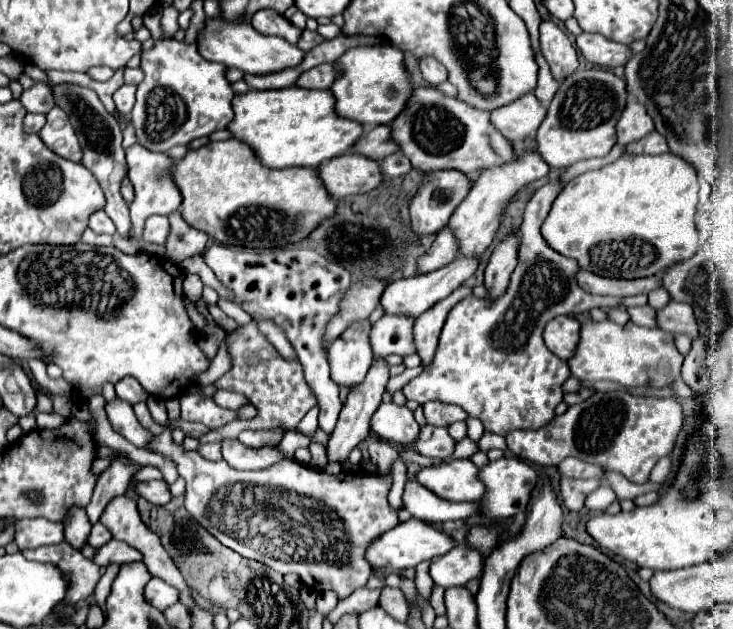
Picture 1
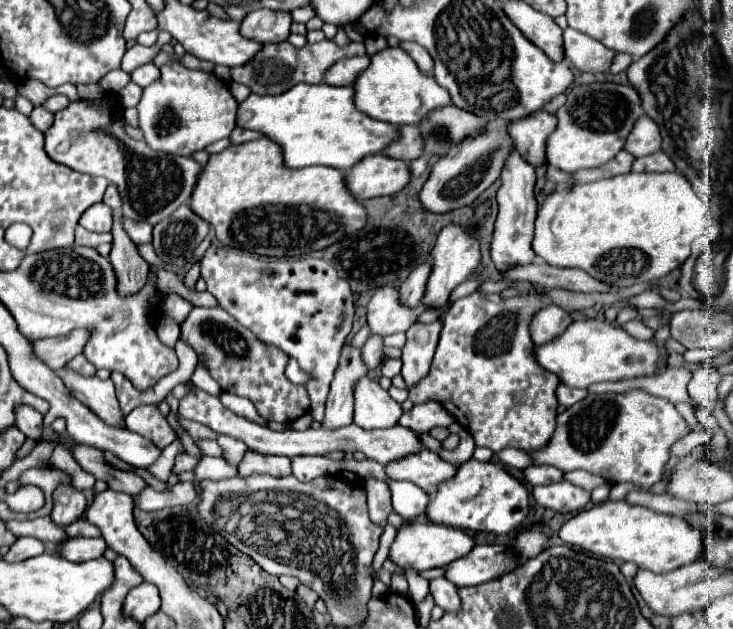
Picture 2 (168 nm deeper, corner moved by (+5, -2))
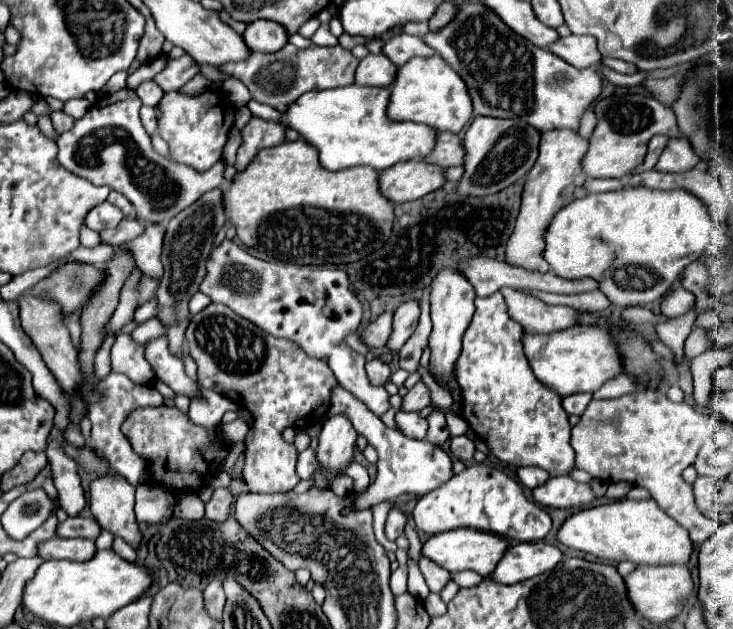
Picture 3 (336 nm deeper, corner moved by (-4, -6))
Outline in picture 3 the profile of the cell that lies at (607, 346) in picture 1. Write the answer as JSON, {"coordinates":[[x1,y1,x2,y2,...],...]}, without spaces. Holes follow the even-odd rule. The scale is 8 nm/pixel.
{"coordinates":[[576,324,548,336,524,334,524,352,536,378,560,396,594,392,604,382,620,376,620,354,616,354,616,342,612,342,612,334,600,326]]}

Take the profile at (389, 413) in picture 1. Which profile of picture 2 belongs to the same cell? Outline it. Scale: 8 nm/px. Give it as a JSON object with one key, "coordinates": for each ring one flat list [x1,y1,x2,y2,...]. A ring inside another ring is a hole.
{"coordinates":[[363,376,355,384,355,424,373,430,373,428,391,428,397,424,401,406,389,396,387,390,379,386,377,380]]}

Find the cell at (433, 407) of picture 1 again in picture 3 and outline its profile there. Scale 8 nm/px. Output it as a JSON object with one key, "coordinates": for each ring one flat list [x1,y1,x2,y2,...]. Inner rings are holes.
{"coordinates":[[398,412,396,422,400,426,400,432,404,432,410,438,422,440,426,436,428,422,426,422,426,418,420,416,420,412]]}

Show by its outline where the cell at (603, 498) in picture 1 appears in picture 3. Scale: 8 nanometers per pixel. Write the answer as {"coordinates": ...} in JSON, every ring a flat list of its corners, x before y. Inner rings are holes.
{"coordinates":[[628,482,610,484,608,490,606,490,606,498,610,498,610,500,622,500,622,498,628,494,630,488,632,488,632,484,628,484]]}

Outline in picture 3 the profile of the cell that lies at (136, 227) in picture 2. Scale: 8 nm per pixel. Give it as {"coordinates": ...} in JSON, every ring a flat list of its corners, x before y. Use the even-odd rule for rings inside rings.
{"coordinates":[[124,218,116,228,102,230,100,236,102,236,104,244,118,246,118,244,124,244,128,240,138,238,142,232,144,232,144,224,142,222,138,222,136,218]]}

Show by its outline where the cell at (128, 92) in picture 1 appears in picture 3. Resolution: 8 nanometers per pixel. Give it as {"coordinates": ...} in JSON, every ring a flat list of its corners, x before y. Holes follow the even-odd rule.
{"coordinates":[[152,80,150,82,142,82,138,88,136,88,136,94,138,94,138,98,142,100,142,104,144,106,156,106,158,102,160,102,160,98,162,98,162,88,158,86,158,84,154,84]]}

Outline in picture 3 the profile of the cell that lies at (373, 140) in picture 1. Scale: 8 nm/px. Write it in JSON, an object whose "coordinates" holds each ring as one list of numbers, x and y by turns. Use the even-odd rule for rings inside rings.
{"coordinates":[[438,132,432,154,424,156,422,160,426,160,428,164,436,164,440,168,450,168,450,166,460,166,462,158,464,158,464,148,458,136,452,132]]}

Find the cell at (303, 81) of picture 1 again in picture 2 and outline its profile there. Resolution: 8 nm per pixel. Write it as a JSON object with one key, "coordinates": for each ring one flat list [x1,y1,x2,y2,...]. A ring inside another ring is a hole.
{"coordinates":[[369,56,339,60,339,62,335,62,335,66,331,70,327,70,323,82,331,84,331,86,351,86,369,64,371,64]]}

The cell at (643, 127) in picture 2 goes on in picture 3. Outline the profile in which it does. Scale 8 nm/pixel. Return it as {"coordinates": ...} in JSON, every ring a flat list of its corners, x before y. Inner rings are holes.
{"coordinates":[[670,138,664,154,656,162,656,170,662,172,684,172,698,164,698,156,692,152,692,146,686,138]]}

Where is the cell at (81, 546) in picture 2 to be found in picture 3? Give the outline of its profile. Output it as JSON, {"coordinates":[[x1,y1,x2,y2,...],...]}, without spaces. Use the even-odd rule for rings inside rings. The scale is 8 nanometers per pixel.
{"coordinates":[[52,538,42,542,38,548,38,556,42,560,72,560,72,562,86,562,92,560,96,554,94,540,84,538]]}

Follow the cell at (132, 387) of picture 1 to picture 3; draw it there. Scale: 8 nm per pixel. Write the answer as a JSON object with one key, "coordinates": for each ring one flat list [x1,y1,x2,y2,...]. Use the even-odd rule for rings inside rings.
{"coordinates":[[110,374,108,378,100,380,98,384,98,390,104,394,104,400,94,404,94,406,88,406,88,418,92,422,92,434,90,434,90,440,94,436,94,440,98,440,98,446,100,446,100,454,106,456,106,458,122,458,132,450,128,438,122,434,120,426,124,422,124,418,128,418,128,414,136,408,146,408,146,406,162,406,164,404,164,396,154,388,154,386,142,386,142,384,134,384,130,378,124,378,124,374]]}

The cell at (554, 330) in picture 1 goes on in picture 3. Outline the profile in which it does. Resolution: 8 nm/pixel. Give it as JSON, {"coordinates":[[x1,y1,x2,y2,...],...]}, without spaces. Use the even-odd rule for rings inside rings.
{"coordinates":[[514,288,500,290,506,298,510,316,532,334,552,334,578,324,580,312,568,306,548,306,536,296,518,292]]}

